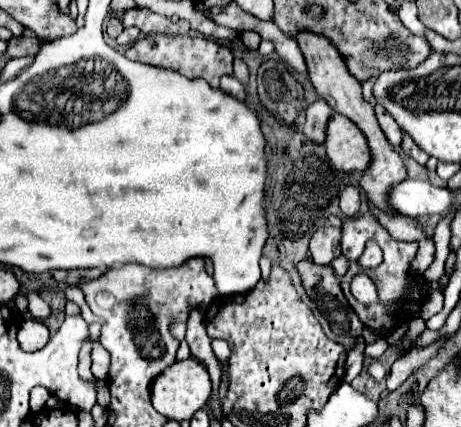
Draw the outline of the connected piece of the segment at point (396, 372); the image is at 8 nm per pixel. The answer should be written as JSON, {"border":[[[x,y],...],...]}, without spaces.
{"border":[[[440,341],[432,343],[426,349],[412,349],[406,355],[399,357],[392,365],[386,380],[387,390],[392,392],[401,386],[414,371],[420,368],[424,361],[428,361],[436,353],[438,345],[440,345]]]}

